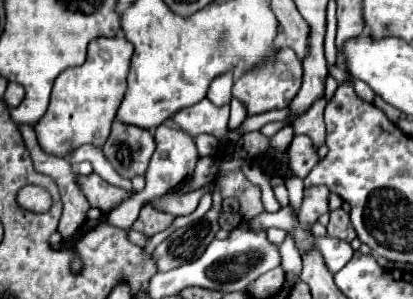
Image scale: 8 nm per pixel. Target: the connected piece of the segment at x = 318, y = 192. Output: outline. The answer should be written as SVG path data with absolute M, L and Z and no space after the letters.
M310 186L304 190L304 200L300 206L300 224L308 230L312 222L318 220L320 214L328 212L328 194L326 186Z

